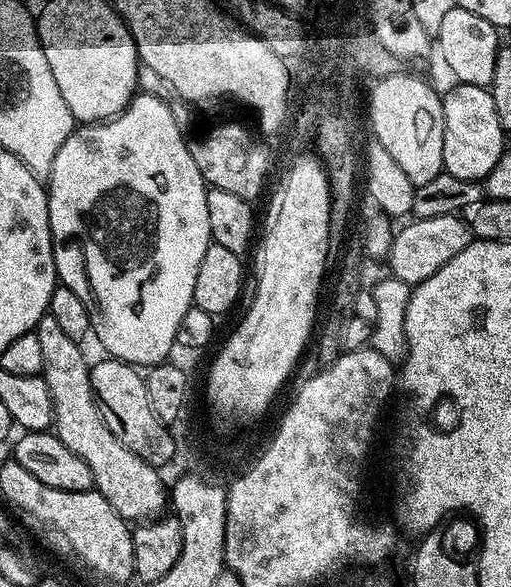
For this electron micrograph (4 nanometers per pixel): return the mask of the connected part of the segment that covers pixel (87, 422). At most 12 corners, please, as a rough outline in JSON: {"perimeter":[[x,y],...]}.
{"perimeter":[[46,313],[40,377],[53,433],[92,468],[131,524],[168,506],[159,467],[124,448],[90,383],[79,339]]}

